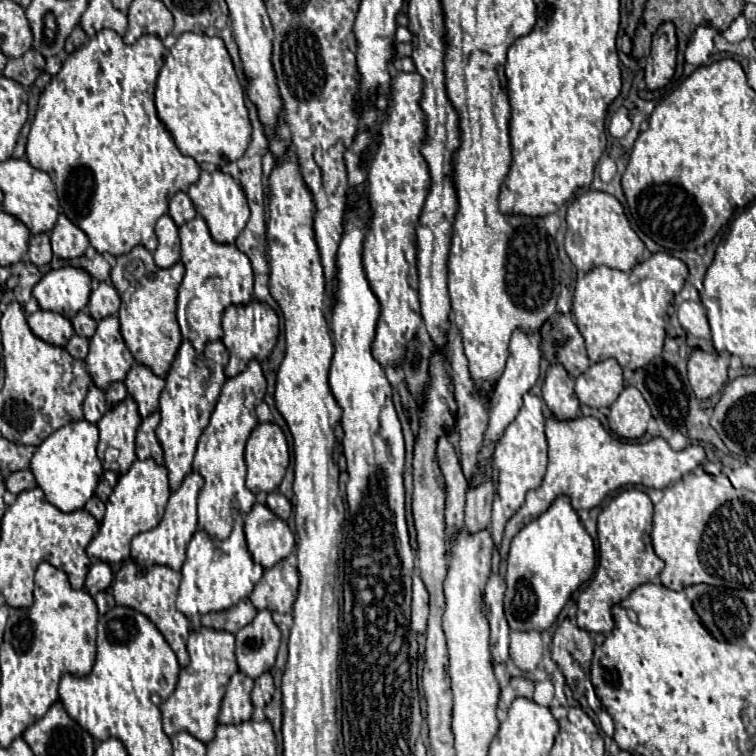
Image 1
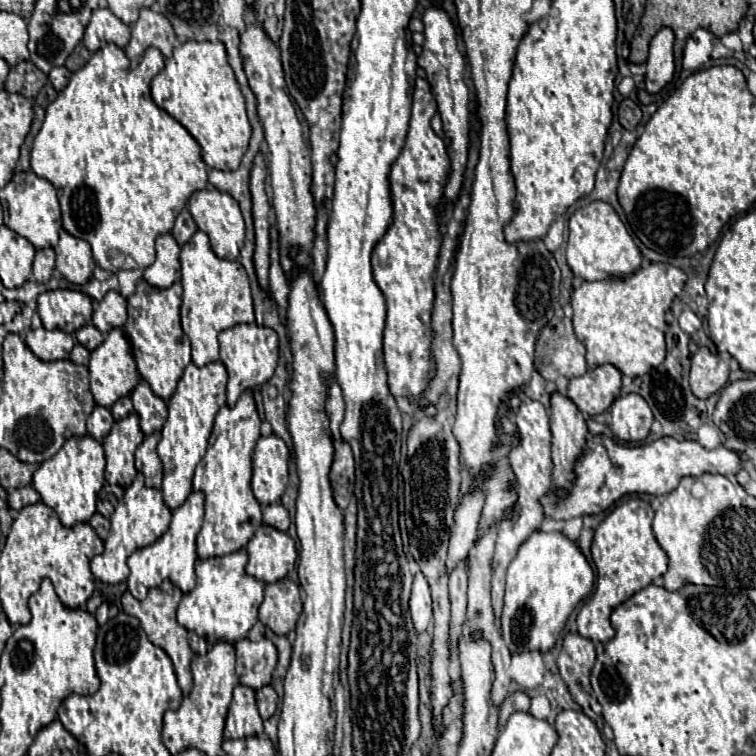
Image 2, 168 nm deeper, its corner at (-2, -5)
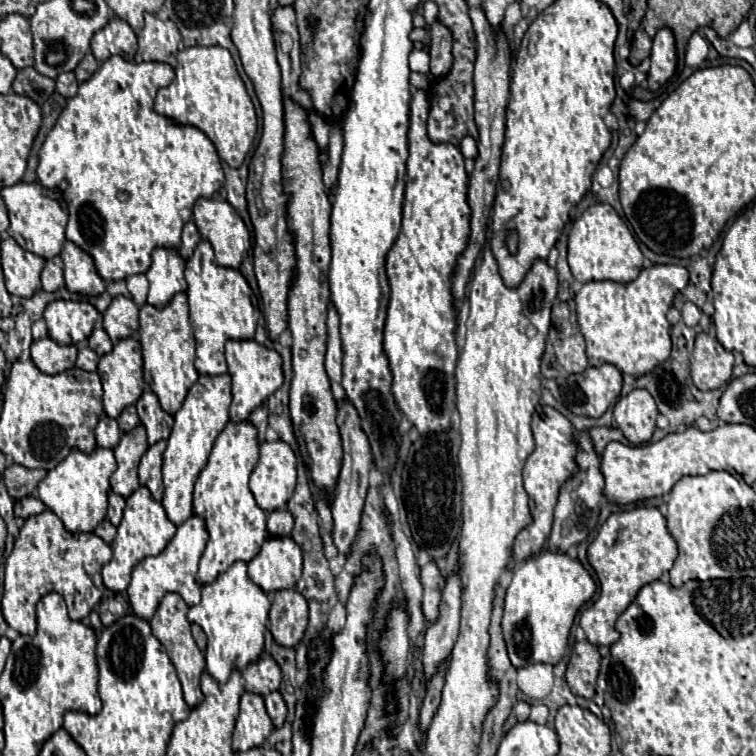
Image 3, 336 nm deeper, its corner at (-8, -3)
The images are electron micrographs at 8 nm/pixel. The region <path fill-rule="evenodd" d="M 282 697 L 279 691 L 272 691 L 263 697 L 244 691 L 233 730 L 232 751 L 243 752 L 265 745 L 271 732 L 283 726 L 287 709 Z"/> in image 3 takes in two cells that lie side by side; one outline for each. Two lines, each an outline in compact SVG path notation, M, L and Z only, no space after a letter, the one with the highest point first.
M244 691L233 730L232 751L243 752L265 745L273 730L275 726L267 714L264 697Z
M272 691L263 696L267 714L275 728L282 727L287 718L287 709L284 698L279 691Z

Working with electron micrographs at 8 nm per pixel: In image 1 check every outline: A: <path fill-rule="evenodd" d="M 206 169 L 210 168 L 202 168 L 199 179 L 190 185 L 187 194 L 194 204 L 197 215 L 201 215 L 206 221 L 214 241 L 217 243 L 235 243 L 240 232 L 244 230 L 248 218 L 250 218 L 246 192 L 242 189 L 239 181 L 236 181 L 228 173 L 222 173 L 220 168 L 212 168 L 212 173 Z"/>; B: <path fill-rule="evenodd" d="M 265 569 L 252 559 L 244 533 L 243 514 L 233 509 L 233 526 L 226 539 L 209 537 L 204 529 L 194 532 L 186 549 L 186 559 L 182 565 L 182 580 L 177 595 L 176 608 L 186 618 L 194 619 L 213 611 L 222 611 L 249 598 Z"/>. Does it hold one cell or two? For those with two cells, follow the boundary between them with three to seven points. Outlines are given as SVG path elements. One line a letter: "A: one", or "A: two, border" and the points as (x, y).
A: one
B: one

